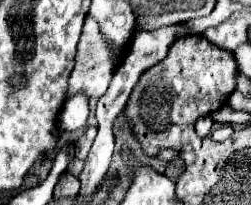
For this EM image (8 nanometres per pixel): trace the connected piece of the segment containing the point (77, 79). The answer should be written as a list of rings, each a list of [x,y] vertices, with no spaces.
[[[87,16],[77,46],[75,68],[69,76],[65,100],[73,98],[75,94],[85,94],[87,98],[101,98],[121,58],[123,54],[119,58],[113,58],[107,44],[103,44],[103,36],[99,36],[97,22]]]

